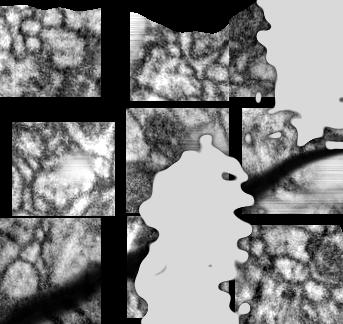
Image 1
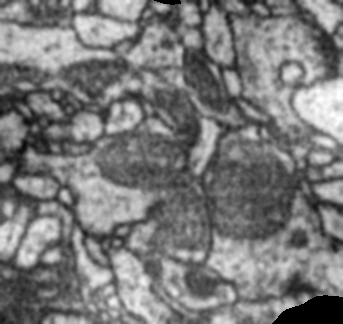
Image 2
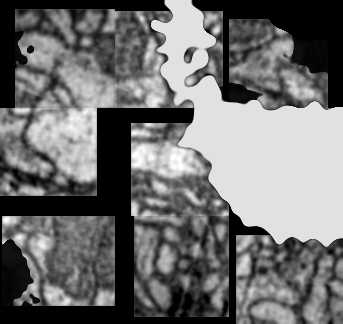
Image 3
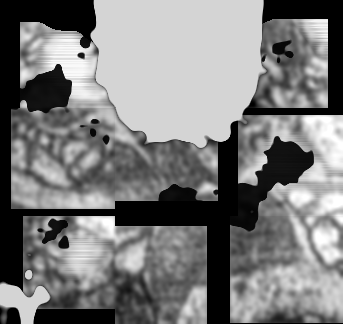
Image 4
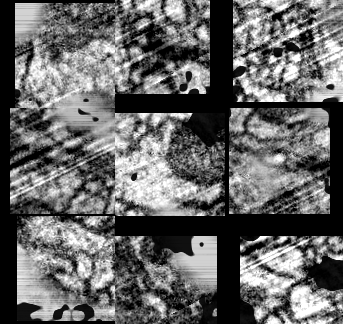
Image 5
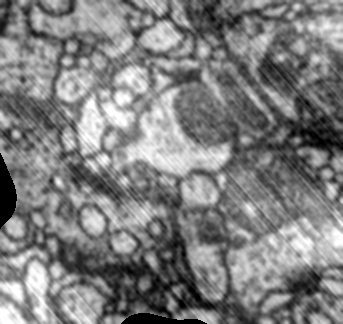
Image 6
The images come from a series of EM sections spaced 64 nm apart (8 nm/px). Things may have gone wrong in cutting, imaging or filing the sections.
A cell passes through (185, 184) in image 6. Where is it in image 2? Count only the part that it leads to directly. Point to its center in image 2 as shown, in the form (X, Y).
(201, 153)

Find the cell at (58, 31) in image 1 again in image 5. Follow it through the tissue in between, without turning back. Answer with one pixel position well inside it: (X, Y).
(289, 259)

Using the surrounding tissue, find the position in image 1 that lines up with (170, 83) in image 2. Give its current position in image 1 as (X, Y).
(169, 117)

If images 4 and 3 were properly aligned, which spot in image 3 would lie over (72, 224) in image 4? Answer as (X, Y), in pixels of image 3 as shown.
(70, 97)

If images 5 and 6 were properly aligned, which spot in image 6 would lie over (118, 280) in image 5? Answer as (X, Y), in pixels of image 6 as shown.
(242, 112)

